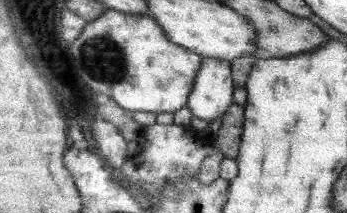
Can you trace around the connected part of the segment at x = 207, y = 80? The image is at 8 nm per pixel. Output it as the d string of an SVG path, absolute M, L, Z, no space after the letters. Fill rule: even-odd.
M205 59L201 70L197 72L188 108L196 118L208 123L215 118L224 118L225 112L234 103L236 88L231 62Z

